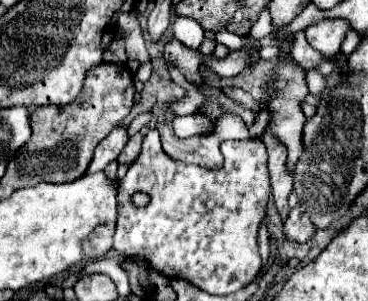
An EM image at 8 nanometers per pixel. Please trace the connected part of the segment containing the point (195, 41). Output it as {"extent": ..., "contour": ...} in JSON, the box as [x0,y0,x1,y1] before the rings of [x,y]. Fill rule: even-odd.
{"extent":[173,17,203,51],"contour":[[[179,17],[175,23],[173,23],[173,35],[175,39],[183,41],[185,47],[197,51],[203,43],[203,27],[195,21],[195,19],[189,19],[189,17]]]}

